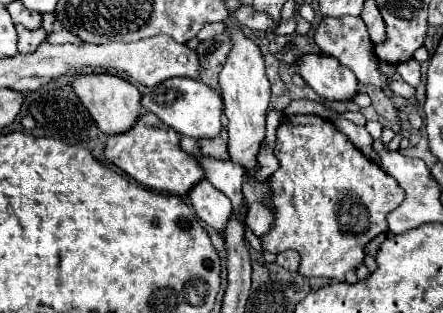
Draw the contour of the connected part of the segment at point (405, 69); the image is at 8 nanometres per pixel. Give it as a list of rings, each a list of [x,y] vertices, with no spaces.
[[[409,59],[407,63],[397,65],[397,73],[413,87],[417,87],[421,83],[421,63],[417,59]]]

